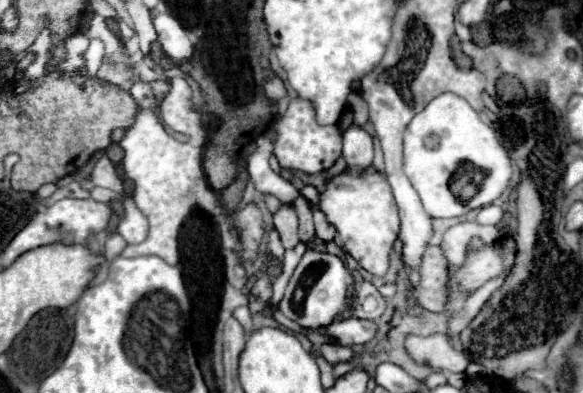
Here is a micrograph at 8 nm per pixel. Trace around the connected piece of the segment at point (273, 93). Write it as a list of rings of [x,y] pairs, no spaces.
[[[272,77],[272,79],[264,85],[264,89],[266,89],[266,95],[268,95],[272,101],[278,101],[280,97],[284,97],[284,95],[286,95],[284,83],[282,83],[278,77]]]

